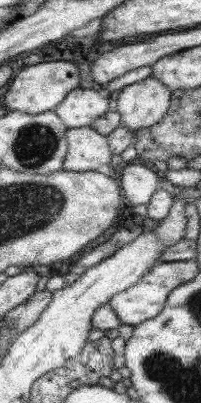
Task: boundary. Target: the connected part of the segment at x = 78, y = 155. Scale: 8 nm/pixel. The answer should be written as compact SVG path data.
M91 127L72 128L68 131L69 155L63 171L96 171L100 166L110 165L112 152L108 136L94 131Z

